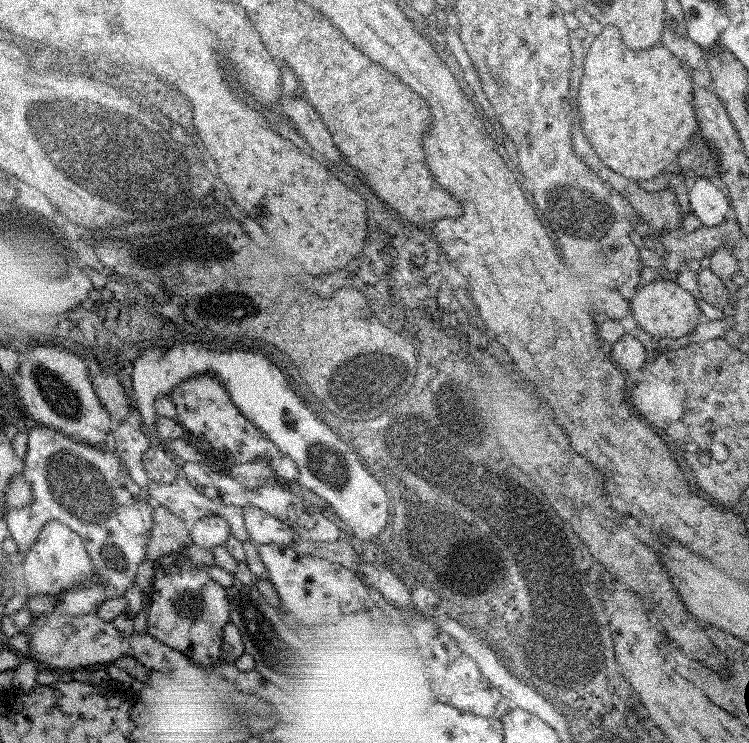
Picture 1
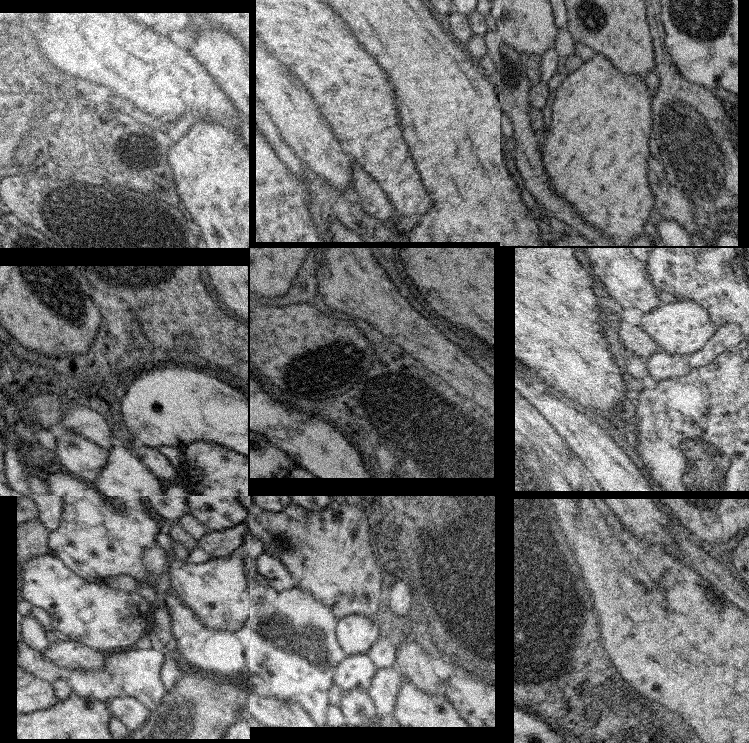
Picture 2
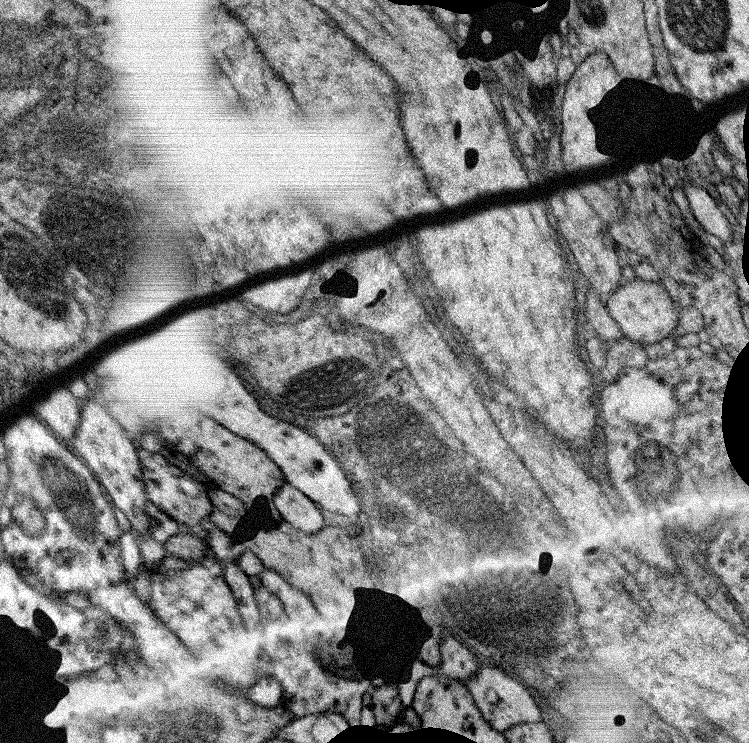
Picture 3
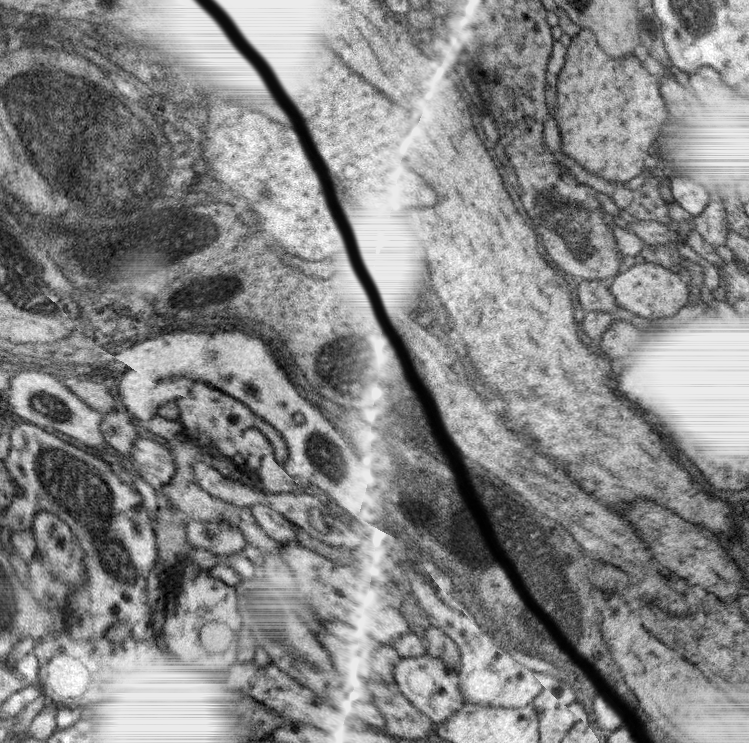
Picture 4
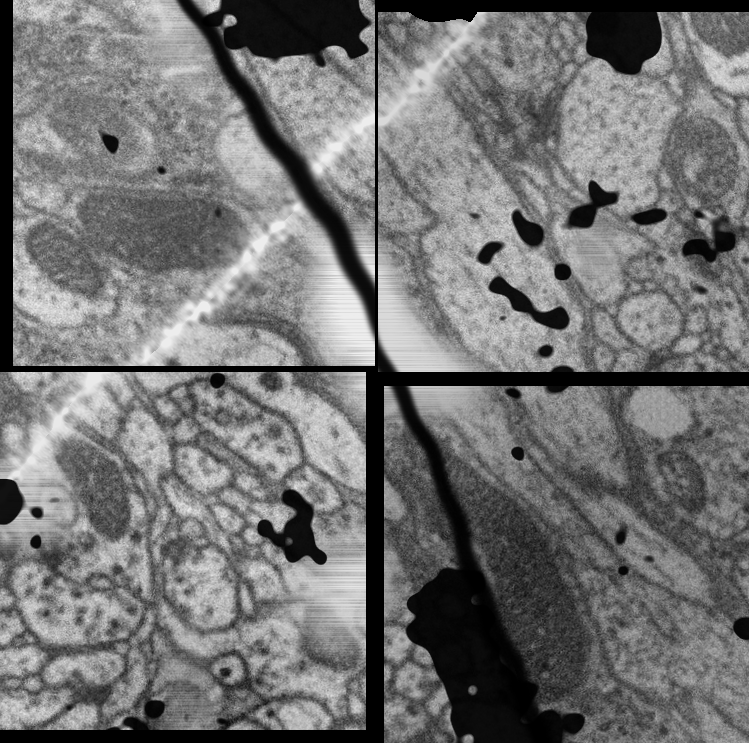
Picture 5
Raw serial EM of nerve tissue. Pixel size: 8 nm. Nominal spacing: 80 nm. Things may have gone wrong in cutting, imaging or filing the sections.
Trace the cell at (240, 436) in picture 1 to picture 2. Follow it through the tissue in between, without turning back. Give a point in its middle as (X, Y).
(233, 484)

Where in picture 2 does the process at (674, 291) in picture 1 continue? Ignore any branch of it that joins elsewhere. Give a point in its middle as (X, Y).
(683, 328)

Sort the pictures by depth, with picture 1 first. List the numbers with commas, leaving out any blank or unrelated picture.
1, 4, 5, 3, 2

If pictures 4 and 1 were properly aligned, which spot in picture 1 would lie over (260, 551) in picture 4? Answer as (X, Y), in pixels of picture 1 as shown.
(246, 550)

